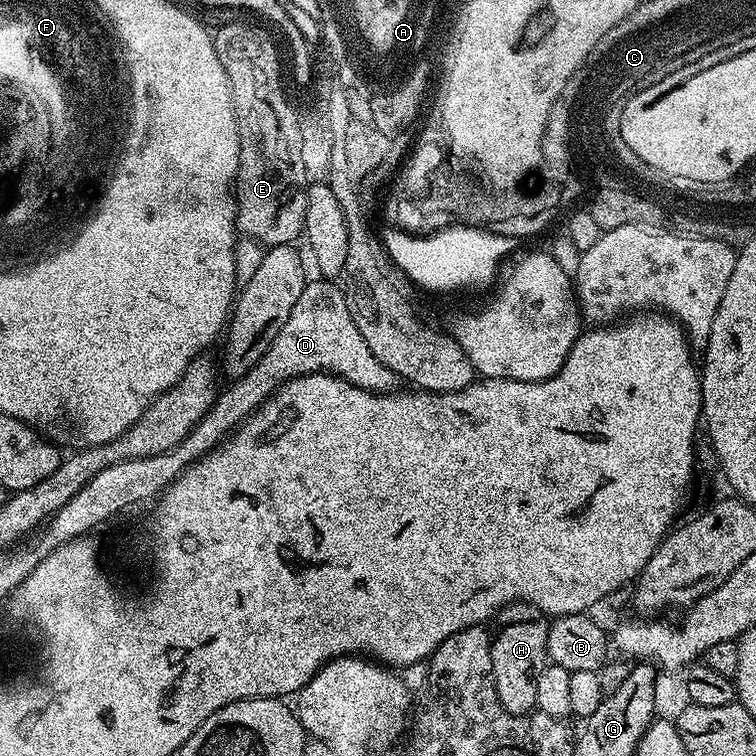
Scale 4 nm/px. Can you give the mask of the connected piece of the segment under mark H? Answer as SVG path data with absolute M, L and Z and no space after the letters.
M509 604L498 613L499 619L508 620L492 636L492 677L504 709L515 716L527 716L536 708L538 674L548 667L549 617L533 604Z

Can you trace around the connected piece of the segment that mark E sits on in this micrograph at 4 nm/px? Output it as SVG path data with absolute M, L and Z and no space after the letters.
M228 23L215 29L212 45L226 70L240 139L240 169L234 185L236 226L261 246L292 244L301 239L308 205L300 120L284 93L275 46L244 24Z

